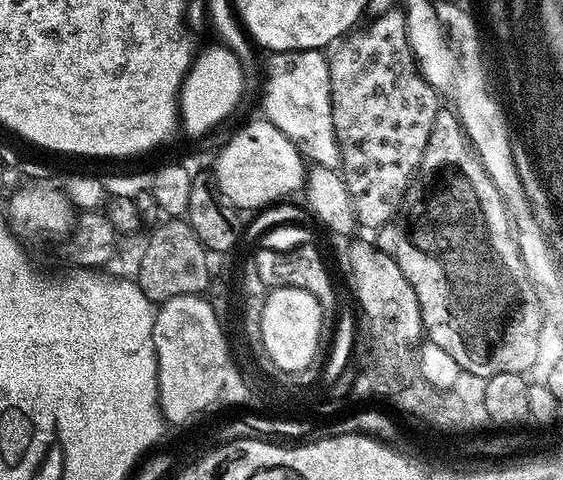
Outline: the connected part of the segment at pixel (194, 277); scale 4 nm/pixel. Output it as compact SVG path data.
M172 217L164 222L168 223L153 229L140 255L140 268L134 274L135 282L139 283L142 293L146 293L146 297L156 305L183 295L203 296L206 292L205 274L210 267L204 262L203 252L200 251L202 241L196 243L198 237L194 229L183 218Z

